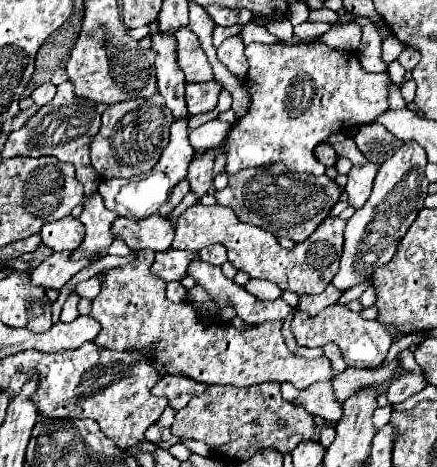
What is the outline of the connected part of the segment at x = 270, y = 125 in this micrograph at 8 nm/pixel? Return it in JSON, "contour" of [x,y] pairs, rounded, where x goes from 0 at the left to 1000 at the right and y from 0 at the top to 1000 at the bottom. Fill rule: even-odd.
{"contour":[[[570,94],[561,103],[570,133],[565,188],[574,201],[574,227],[561,248],[551,248],[524,278],[519,296],[487,317],[492,338],[515,330],[515,368],[529,377],[556,360],[593,360],[629,347],[648,347],[661,368],[703,368],[716,377],[744,373],[744,355],[721,343],[716,321],[725,308],[748,304],[767,283],[794,283],[803,270],[822,274],[831,266],[858,261],[886,223],[886,158],[835,154],[822,137],[812,111],[762,107],[753,99],[648,99],[648,94]]]}

